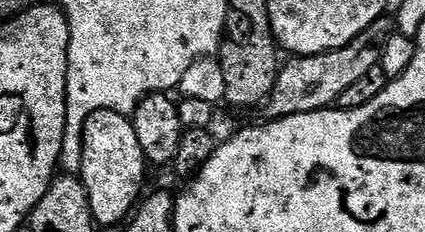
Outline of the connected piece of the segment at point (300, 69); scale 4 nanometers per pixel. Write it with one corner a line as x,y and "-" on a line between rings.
381,17
372,22
350,45
342,49
334,49
321,55
301,55
293,58
292,63
285,62
281,66
274,89
268,94
262,111
268,114
269,120
285,119
298,113
322,111
339,104
342,93
346,93
349,85
355,85
370,69
380,65
380,58
386,49
386,41
394,33
393,20

